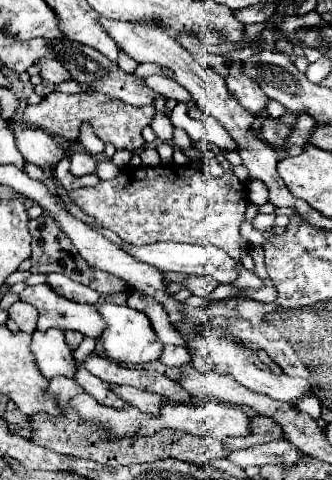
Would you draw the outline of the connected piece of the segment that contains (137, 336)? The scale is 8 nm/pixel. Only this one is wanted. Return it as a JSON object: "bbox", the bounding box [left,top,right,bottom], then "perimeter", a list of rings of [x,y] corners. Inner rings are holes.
{"bbox":[97,303,163,365],"perimeter":[[[97,303],[97,311],[107,321],[107,327],[101,333],[99,341],[103,343],[103,349],[109,359],[125,363],[125,365],[139,365],[139,363],[149,363],[159,359],[163,345],[159,343],[151,327],[151,321],[147,319],[145,313],[129,309],[127,305],[115,305],[115,303]]]}

